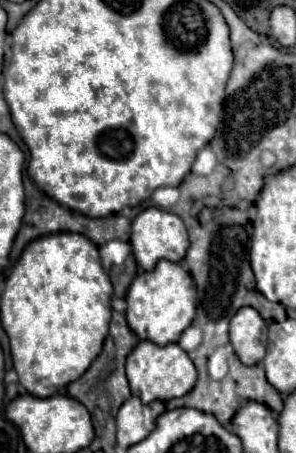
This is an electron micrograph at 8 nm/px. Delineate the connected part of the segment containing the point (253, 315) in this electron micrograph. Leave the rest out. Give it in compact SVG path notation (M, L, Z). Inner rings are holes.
M253 307L239 309L229 323L229 337L243 365L255 365L265 355L267 325Z

